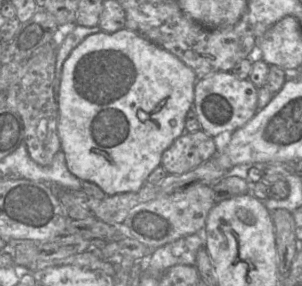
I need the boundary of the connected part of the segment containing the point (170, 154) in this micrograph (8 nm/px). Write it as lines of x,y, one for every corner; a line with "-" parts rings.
203,130
184,132
163,152
161,165
168,174
186,173
217,153
213,137

